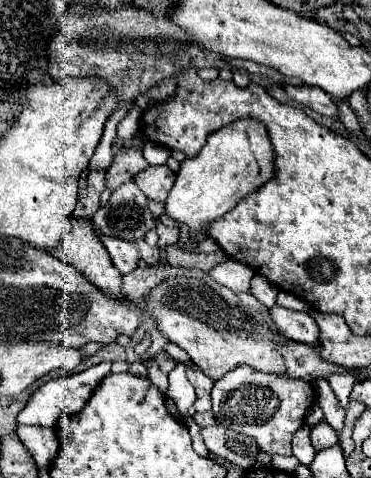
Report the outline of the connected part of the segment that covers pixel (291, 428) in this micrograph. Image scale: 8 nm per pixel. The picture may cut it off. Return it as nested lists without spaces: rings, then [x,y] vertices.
[[[244,364],[216,380],[212,388],[212,412],[218,424],[254,438],[260,450],[270,456],[292,454],[290,440],[294,432],[304,424],[304,416],[312,408],[312,404],[314,386],[310,382],[266,374]]]

